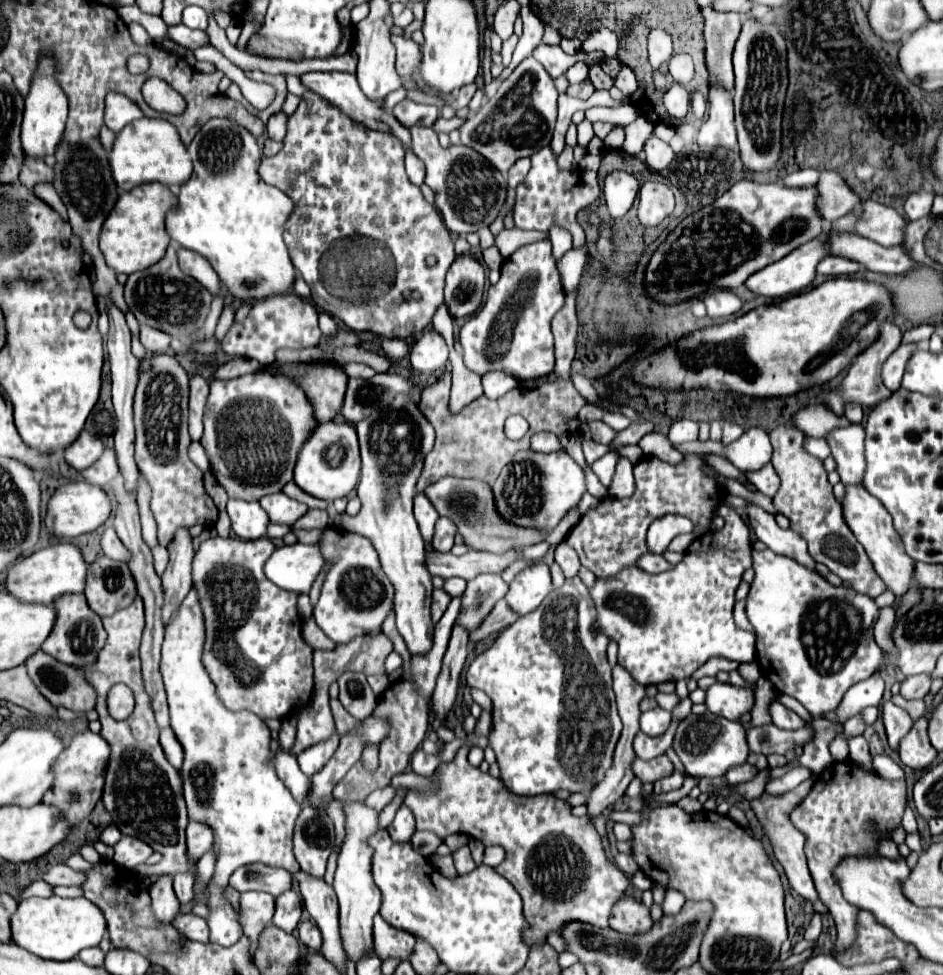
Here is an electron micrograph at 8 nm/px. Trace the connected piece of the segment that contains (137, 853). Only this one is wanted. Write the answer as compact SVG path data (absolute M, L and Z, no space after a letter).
M122 837L114 845L114 863L126 869L134 869L136 865L146 863L146 859L154 853L150 845L144 845L144 841L136 841L136 837Z

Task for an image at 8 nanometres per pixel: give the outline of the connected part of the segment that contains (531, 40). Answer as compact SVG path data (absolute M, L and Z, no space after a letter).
M522 7L522 25L524 25L524 33L522 33L522 37L520 37L520 41L518 41L518 45L516 45L516 51L514 51L514 57L512 57L512 63L504 69L504 73L496 79L498 83L506 77L506 75L510 75L512 71L514 71L514 67L522 61L522 59L526 59L526 57L530 57L532 55L532 51L534 51L534 47L542 41L542 35L544 35L544 25L542 25L542 21L530 11L530 7Z

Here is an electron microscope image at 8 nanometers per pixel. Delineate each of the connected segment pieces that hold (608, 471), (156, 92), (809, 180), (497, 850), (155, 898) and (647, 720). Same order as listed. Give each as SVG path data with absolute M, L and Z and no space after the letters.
M606 453L604 457L600 457L598 461L592 463L592 469L594 473L600 477L600 481L608 487L610 481L612 481L612 475L614 475L614 469L616 469L616 461L618 461L618 455L616 453Z
M157 77L146 80L142 87L142 95L146 103L160 113L178 115L186 108L186 101L170 85Z
M796 171L784 177L784 185L786 187L810 187L814 185L814 181L818 181L818 175L814 175L814 171Z
M486 847L484 849L484 859L482 859L484 865L496 867L496 865L502 863L502 859L504 859L504 849L502 847Z
M160 875L150 887L150 897L158 919L170 923L180 913L180 903L172 889L172 875Z
M658 707L658 709L642 713L642 717L640 717L640 729L646 735L656 737L656 735L662 735L670 727L670 721L672 721L672 713Z

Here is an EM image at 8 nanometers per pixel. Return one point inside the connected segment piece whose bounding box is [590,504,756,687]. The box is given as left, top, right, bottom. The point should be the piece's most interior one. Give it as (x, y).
(667, 625)

